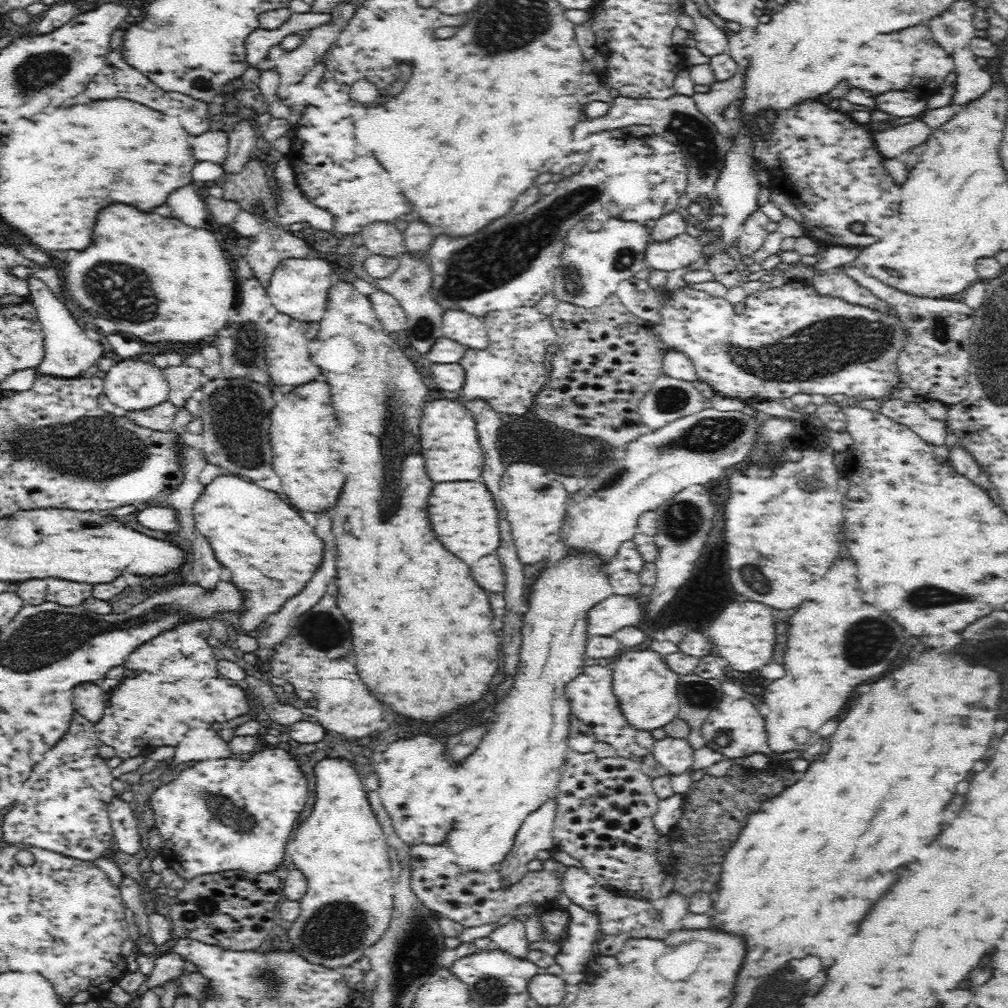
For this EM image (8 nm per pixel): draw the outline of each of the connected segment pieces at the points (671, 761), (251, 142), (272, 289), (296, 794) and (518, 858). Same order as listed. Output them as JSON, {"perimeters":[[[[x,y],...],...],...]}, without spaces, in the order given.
{"perimeters":[[[[666,736],[652,742],[652,756],[668,775],[687,772],[693,762],[693,748],[683,738]]],[[[242,118],[227,134],[227,158],[221,164],[226,172],[240,171],[250,158],[251,149],[257,142],[258,130],[250,120]]],[[[312,254],[304,258],[282,258],[274,266],[266,288],[266,296],[278,312],[284,312],[296,320],[308,322],[318,321],[324,306],[326,306],[326,291],[331,286],[332,267],[320,258],[312,258]]],[[[260,748],[248,760],[216,758],[193,762],[190,768],[180,770],[174,780],[160,784],[148,798],[153,825],[165,845],[162,856],[182,880],[194,876],[239,870],[247,873],[271,873],[285,859],[284,846],[290,828],[296,824],[308,798],[308,778],[300,770],[294,756],[282,748]]],[[[546,800],[524,818],[514,836],[512,848],[504,856],[496,871],[502,889],[510,888],[529,871],[527,864],[536,858],[538,850],[549,850],[553,847],[553,838],[550,834],[552,818],[554,818],[552,800]]]]}

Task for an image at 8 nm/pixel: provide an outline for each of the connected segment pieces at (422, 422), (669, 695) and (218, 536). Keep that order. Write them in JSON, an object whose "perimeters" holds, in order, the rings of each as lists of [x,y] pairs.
{"perimeters":[[[[434,399],[419,407],[415,446],[424,458],[424,470],[433,483],[448,480],[476,480],[482,466],[482,451],[476,439],[474,419],[468,409],[452,399]]],[[[651,649],[640,652],[622,651],[614,658],[616,664],[610,669],[611,692],[616,699],[618,711],[624,723],[634,730],[649,732],[671,721],[678,710],[676,680],[678,673],[668,670],[660,655]]],[[[230,474],[216,476],[210,484],[202,486],[202,492],[191,504],[190,516],[194,519],[194,526],[212,546],[217,560],[232,570],[231,578],[244,591],[246,612],[239,616],[239,626],[245,633],[258,629],[266,614],[276,612],[284,598],[296,594],[320,562],[322,542],[310,524],[306,524],[297,508],[256,483],[243,481]]]]}

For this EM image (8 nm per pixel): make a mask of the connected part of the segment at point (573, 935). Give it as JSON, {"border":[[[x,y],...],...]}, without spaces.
{"border":[[[576,902],[567,908],[570,915],[567,935],[560,942],[560,950],[555,955],[555,962],[560,966],[560,978],[569,984],[578,984],[588,976],[587,962],[592,956],[590,945],[593,935],[599,928],[598,912],[585,910]]]}

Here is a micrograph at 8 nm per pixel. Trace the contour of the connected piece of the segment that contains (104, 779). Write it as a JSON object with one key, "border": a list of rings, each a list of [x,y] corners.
{"border":[[[75,713],[66,734],[47,751],[42,759],[31,767],[26,782],[22,784],[18,800],[14,800],[3,820],[5,840],[13,843],[29,844],[30,848],[43,848],[75,859],[90,861],[100,854],[109,855],[109,845],[115,852],[112,842],[113,830],[108,819],[108,806],[116,796],[112,793],[110,782],[116,780],[111,775],[107,760],[99,757],[98,747],[102,744],[96,738],[94,725]]]}

